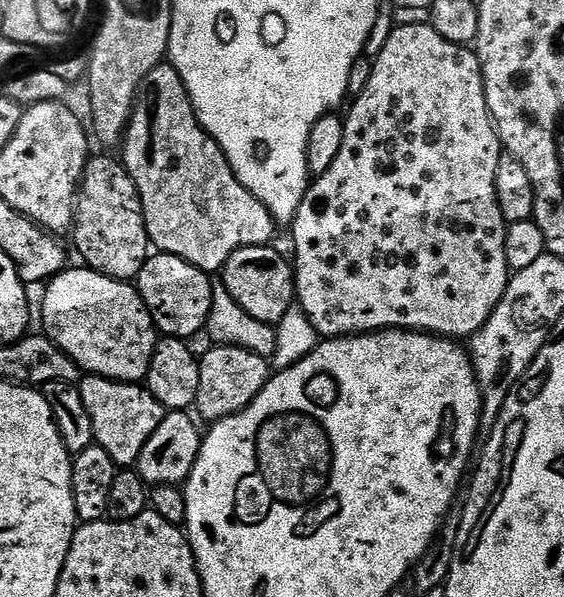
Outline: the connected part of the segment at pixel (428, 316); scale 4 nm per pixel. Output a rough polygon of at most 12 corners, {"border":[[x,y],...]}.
{"border":[[397,26],[293,218],[318,335],[469,340],[511,271],[469,46]]}

